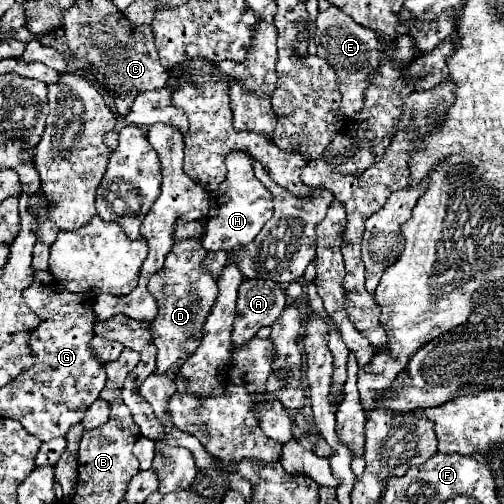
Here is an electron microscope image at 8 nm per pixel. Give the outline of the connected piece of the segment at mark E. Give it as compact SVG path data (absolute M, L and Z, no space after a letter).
M328 6L322 8L318 14L318 30L316 30L316 46L318 46L318 56L324 58L330 68L336 72L338 76L338 90L342 94L342 104L340 110L346 118L356 116L362 106L364 106L364 92L370 86L370 76L376 72L376 68L380 66L380 62L384 62L384 58L388 58L390 52L394 52L394 62L402 68L408 66L412 62L412 58L418 54L416 44L412 42L412 38L408 38L408 34L396 36L394 42L386 44L384 48L380 46L382 36L376 30L364 28L360 24L356 24L348 14L344 14L340 8L336 6Z

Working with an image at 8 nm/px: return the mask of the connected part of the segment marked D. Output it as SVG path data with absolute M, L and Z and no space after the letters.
M186 238L180 240L172 246L172 250L166 256L164 268L154 274L150 282L150 292L154 294L160 310L156 320L150 324L152 332L152 342L158 348L158 358L156 358L156 370L154 374L166 374L168 370L176 370L174 374L174 384L176 384L176 394L188 392L188 378L180 376L180 366L192 356L192 352L200 346L204 334L204 322L216 302L218 296L218 286L210 270L204 266L204 260L208 256L208 250L202 246L200 238Z

